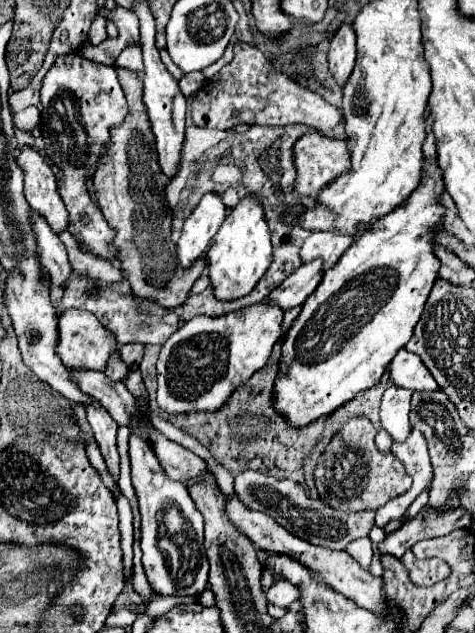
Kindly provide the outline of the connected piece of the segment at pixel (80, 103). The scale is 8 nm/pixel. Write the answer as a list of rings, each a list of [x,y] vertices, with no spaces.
[[[77,55],[59,57],[43,79],[41,103],[41,131],[45,137],[45,155],[51,165],[61,173],[59,195],[69,211],[67,229],[79,241],[79,247],[83,251],[89,251],[107,261],[115,261],[115,231],[107,227],[103,213],[91,199],[87,183],[95,177],[95,167],[103,157],[103,151],[107,151],[111,127],[121,125],[129,111],[123,87],[117,77],[117,67],[99,65]]]

